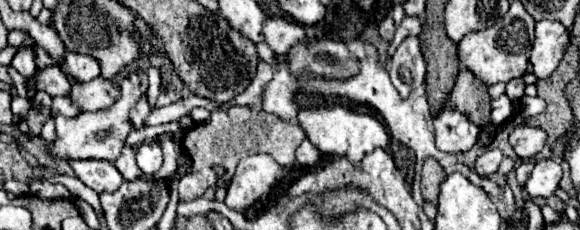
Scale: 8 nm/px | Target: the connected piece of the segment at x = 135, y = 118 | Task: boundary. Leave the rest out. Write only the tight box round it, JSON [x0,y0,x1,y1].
[130,96,150,130]

